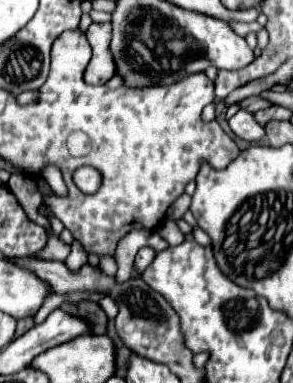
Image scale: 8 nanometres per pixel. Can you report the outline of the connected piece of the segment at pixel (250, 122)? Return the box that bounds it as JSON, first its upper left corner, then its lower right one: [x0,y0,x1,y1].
[229,109,265,143]

